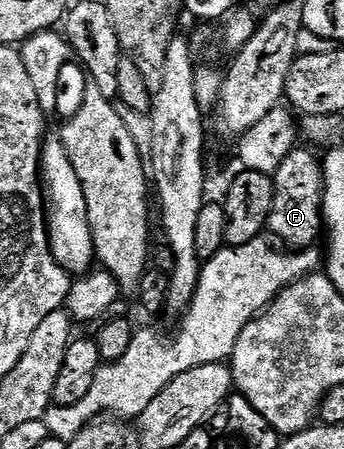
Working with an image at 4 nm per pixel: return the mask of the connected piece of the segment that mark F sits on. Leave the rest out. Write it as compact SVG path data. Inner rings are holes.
M294 148L271 177L273 179L273 203L269 213L268 233L286 242L293 252L310 249L313 241L323 234L321 196L323 193L323 162L309 148Z

